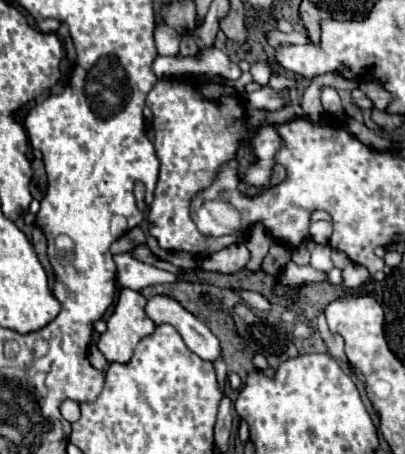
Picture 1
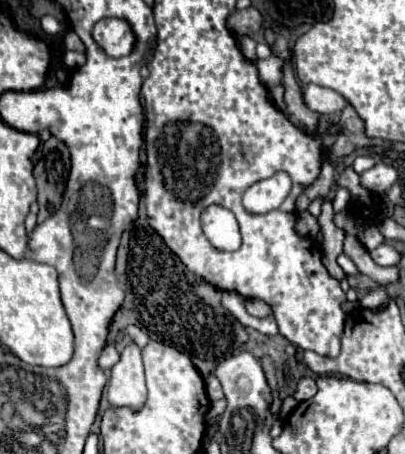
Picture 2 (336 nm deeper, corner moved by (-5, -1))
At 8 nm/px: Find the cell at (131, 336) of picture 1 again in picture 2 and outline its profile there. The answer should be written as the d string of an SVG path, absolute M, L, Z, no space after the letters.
M135 342L123 348L121 360L113 366L107 396L111 406L129 406L133 410L143 406L147 388L141 364L141 348Z

